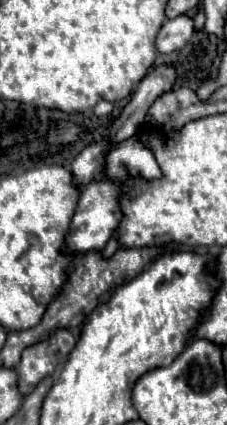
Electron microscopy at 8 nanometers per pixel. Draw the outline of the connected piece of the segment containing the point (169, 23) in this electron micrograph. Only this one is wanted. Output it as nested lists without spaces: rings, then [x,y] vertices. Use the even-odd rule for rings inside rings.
[[[179,16],[179,18],[173,18],[173,20],[165,20],[159,34],[157,34],[157,40],[155,40],[157,52],[169,54],[169,52],[181,50],[189,42],[193,32],[195,32],[193,30],[193,20],[189,16]]]

